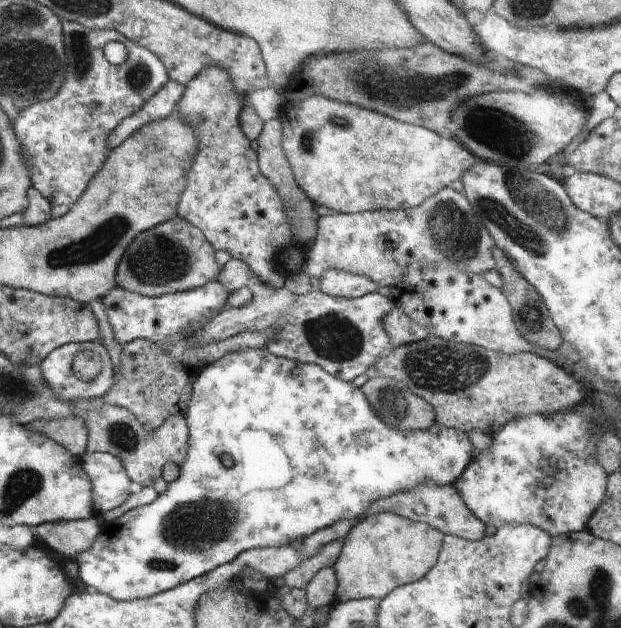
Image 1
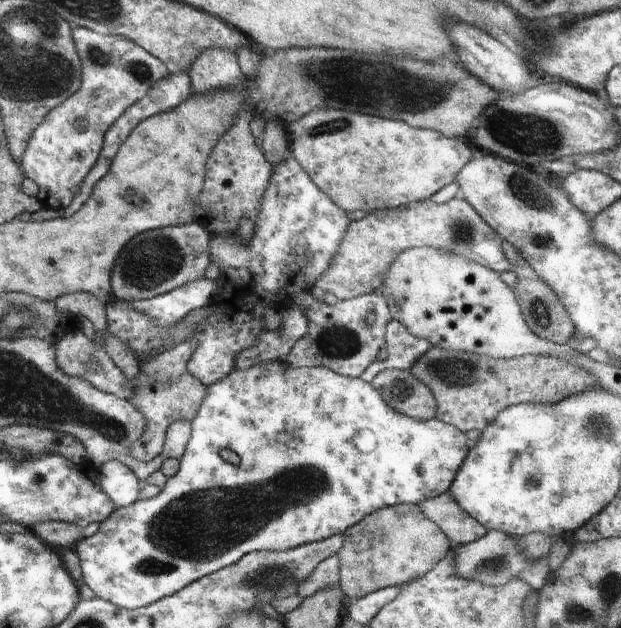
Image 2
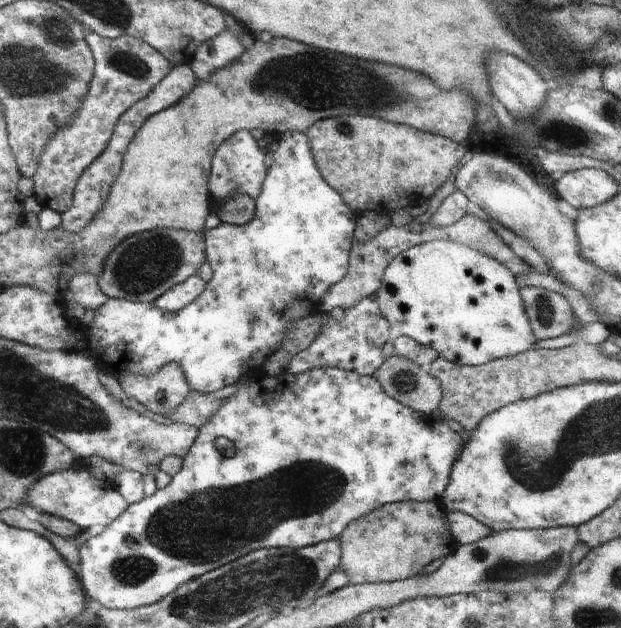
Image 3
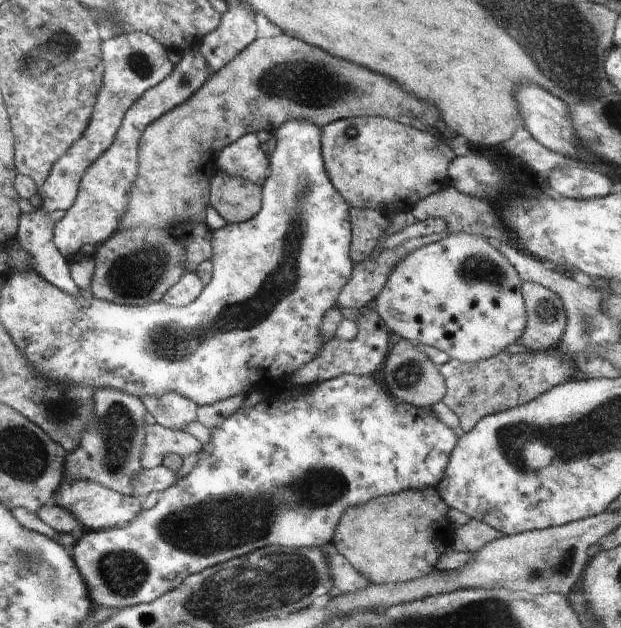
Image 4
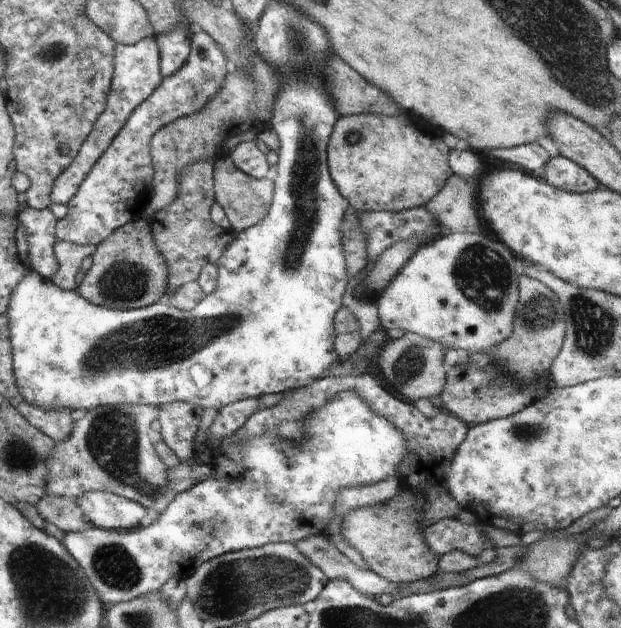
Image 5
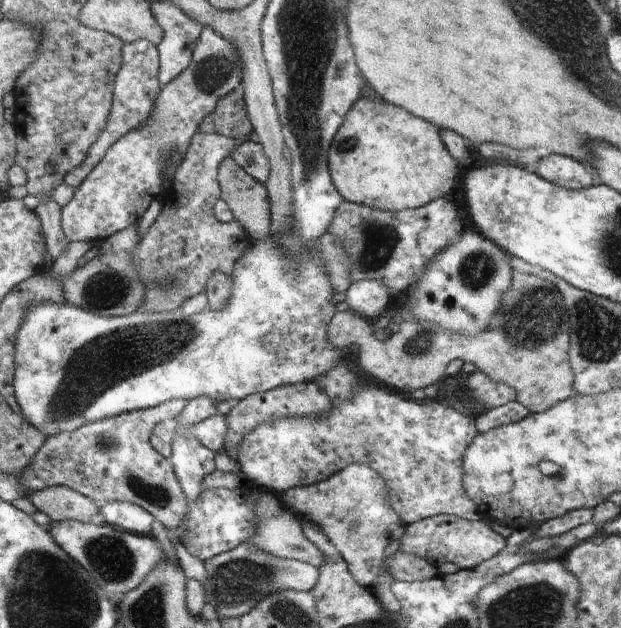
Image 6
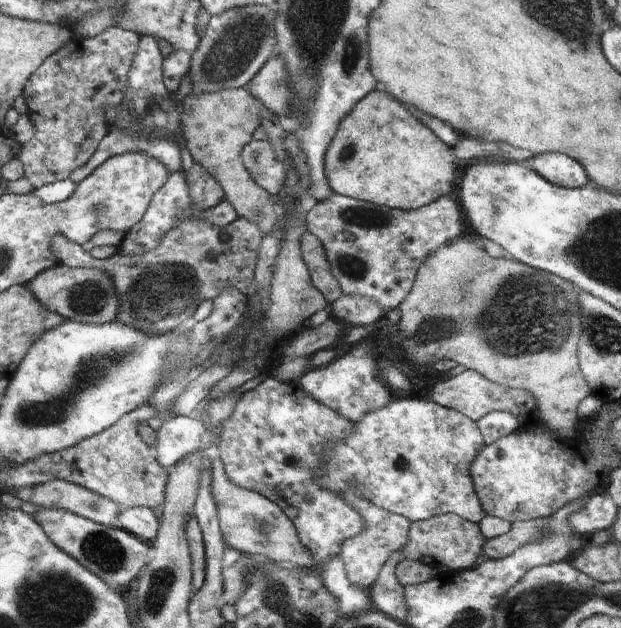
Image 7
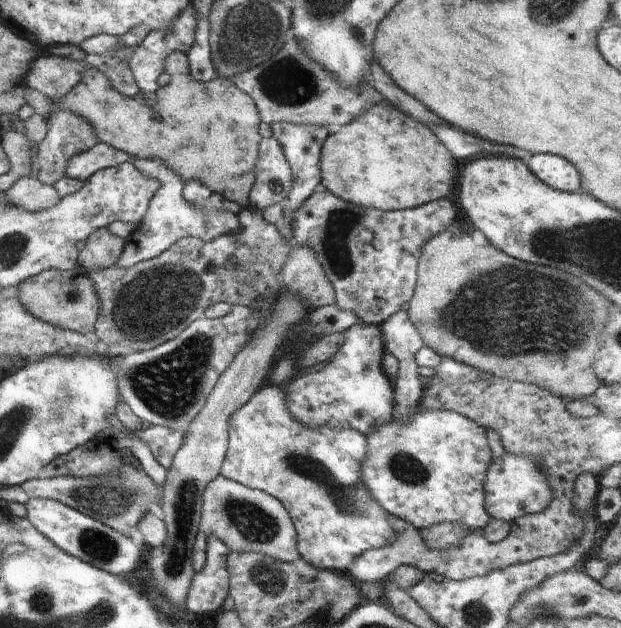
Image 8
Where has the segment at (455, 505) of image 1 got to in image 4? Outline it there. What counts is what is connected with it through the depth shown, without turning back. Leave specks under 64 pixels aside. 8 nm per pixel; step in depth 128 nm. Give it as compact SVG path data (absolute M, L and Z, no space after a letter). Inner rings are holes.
M471 519L463 526L458 526L455 529L453 544L449 547L449 550L478 552L480 548L484 548L484 544L492 544L498 538L502 538L501 532L498 532L489 524Z

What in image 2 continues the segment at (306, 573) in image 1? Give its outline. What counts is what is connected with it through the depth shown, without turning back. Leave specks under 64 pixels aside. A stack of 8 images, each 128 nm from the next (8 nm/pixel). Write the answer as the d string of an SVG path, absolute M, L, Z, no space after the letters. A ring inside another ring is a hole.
M339 554L328 556L324 562L315 566L310 578L304 580L304 584L300 584L298 594L302 598L311 597L322 588L334 588L334 586L340 586Z

